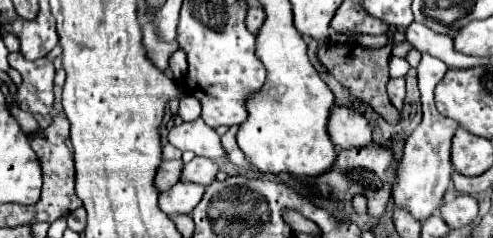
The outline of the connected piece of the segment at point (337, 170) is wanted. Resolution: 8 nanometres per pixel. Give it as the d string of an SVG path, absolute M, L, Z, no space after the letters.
M362 147L362 149L348 149L338 153L338 161L332 171L324 173L318 179L310 179L310 183L318 189L324 197L336 197L340 201L350 201L356 193L368 197L368 213L372 217L380 217L386 209L388 199L392 197L392 183L394 183L394 165L392 153L384 147Z

